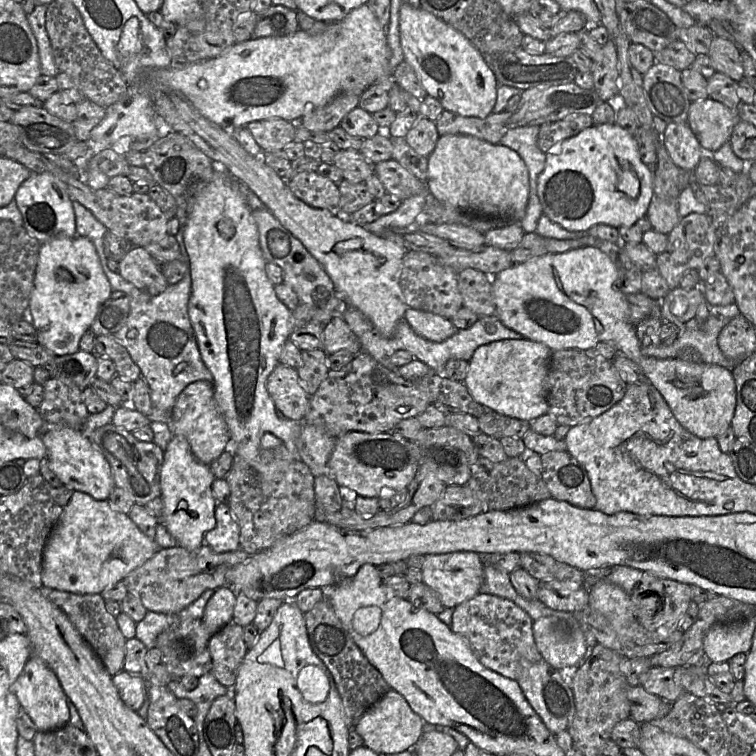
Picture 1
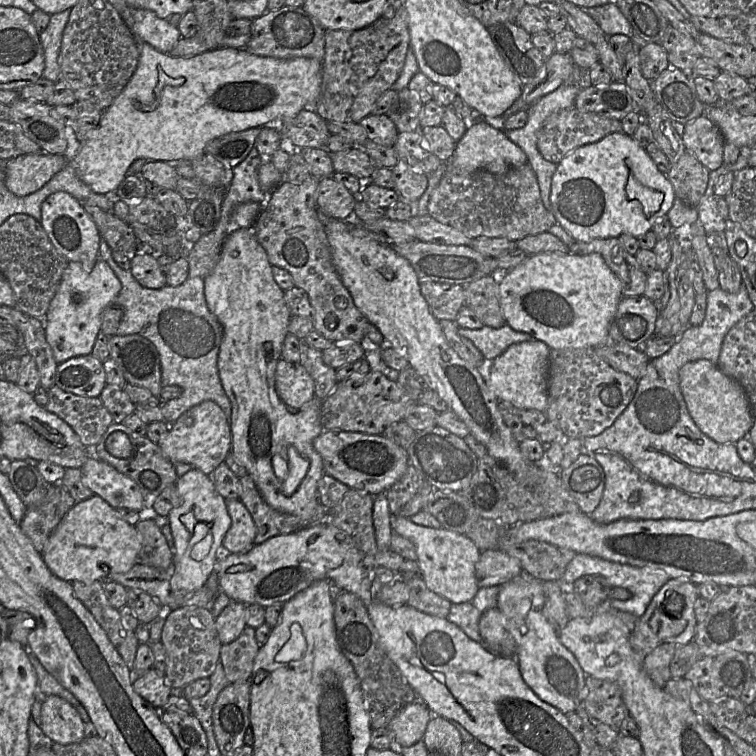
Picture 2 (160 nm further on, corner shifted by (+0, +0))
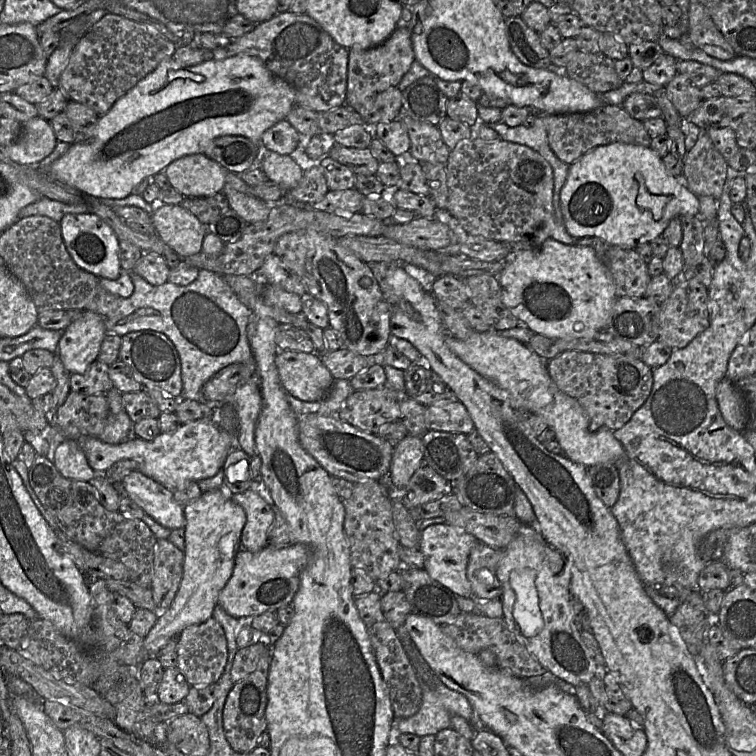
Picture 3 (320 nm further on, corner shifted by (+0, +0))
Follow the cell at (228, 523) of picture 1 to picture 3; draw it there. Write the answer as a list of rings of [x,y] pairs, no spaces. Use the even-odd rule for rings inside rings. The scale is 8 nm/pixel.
[[[256,489],[233,494],[232,499],[244,509],[246,514],[240,546],[251,552],[261,550],[268,545],[267,534],[274,521],[272,506]]]

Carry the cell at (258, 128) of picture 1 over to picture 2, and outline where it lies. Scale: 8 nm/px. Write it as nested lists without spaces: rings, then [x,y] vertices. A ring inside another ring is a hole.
[[[256,127],[217,137],[208,142],[205,152],[233,168],[249,155],[263,128]]]

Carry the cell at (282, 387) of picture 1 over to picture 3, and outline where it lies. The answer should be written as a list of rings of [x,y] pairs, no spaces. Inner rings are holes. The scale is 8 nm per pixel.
[[[278,351],[275,364],[286,393],[303,401],[320,402],[335,382],[316,353]]]

